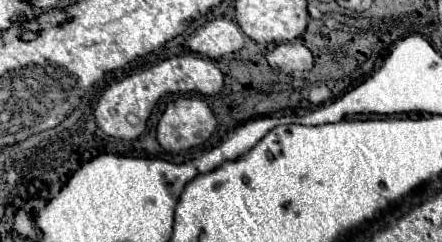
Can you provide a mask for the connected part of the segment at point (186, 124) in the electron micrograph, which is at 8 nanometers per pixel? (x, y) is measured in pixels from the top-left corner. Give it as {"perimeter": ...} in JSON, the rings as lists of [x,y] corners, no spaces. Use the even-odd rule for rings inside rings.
{"perimeter":[[[175,99],[167,103],[159,125],[157,141],[167,151],[183,151],[205,143],[217,127],[217,119],[203,99]]]}

